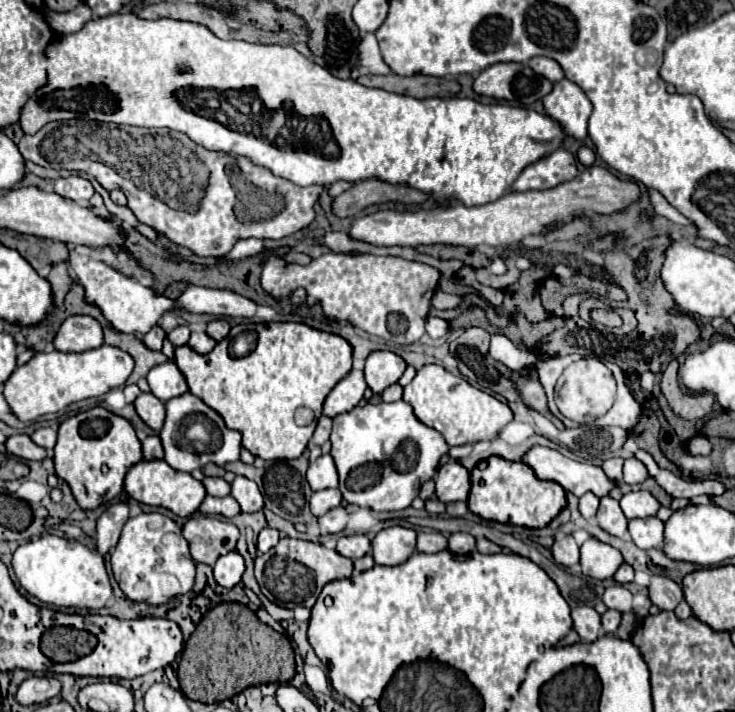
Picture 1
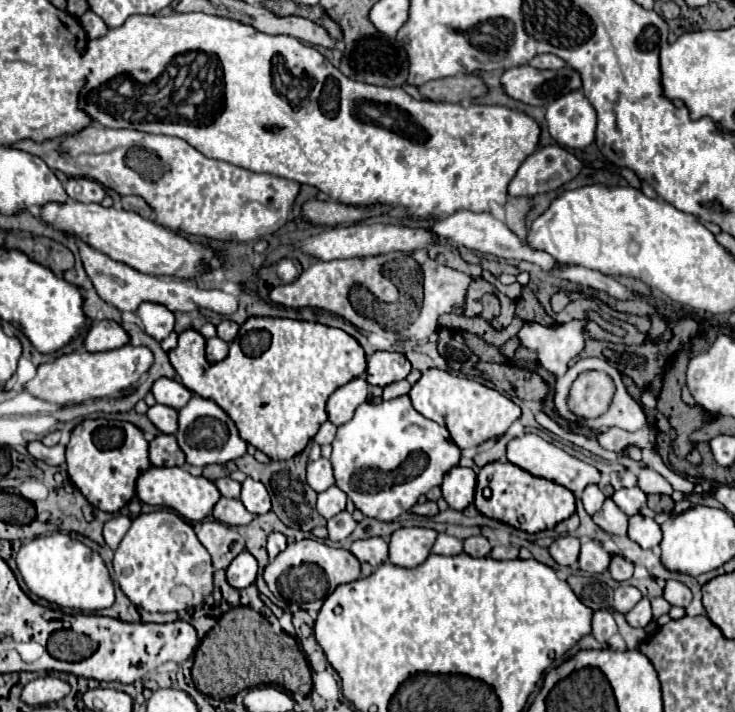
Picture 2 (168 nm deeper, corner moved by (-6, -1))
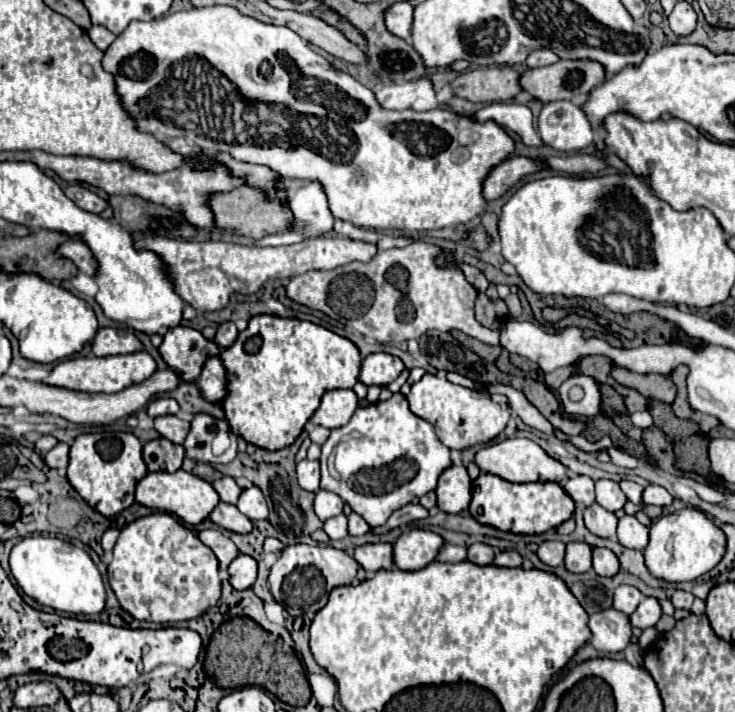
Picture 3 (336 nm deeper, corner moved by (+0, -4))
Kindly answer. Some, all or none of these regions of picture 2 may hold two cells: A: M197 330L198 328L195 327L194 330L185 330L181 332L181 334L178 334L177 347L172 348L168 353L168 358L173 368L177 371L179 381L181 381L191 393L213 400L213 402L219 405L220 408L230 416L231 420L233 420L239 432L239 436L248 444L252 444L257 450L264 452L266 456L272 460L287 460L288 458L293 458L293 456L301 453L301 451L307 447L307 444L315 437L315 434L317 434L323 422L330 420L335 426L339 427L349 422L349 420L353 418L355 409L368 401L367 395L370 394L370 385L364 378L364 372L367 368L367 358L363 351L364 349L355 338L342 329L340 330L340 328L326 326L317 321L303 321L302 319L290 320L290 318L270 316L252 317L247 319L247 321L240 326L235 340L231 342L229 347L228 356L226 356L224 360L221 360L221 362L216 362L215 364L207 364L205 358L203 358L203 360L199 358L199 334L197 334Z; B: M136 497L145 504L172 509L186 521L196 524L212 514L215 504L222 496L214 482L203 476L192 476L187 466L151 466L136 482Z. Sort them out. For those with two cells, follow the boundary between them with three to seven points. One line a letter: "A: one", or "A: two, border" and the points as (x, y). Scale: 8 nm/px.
A: two, border (363, 377), (359, 376), (347, 381), (326, 400), (325, 412), (329, 419)
B: one

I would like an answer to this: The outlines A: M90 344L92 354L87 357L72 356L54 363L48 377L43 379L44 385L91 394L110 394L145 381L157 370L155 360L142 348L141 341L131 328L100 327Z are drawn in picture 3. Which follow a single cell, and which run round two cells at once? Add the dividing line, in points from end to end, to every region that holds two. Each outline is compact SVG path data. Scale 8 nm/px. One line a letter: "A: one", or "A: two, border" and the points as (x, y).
A: two, border (143, 349), (106, 356), (92, 354)

